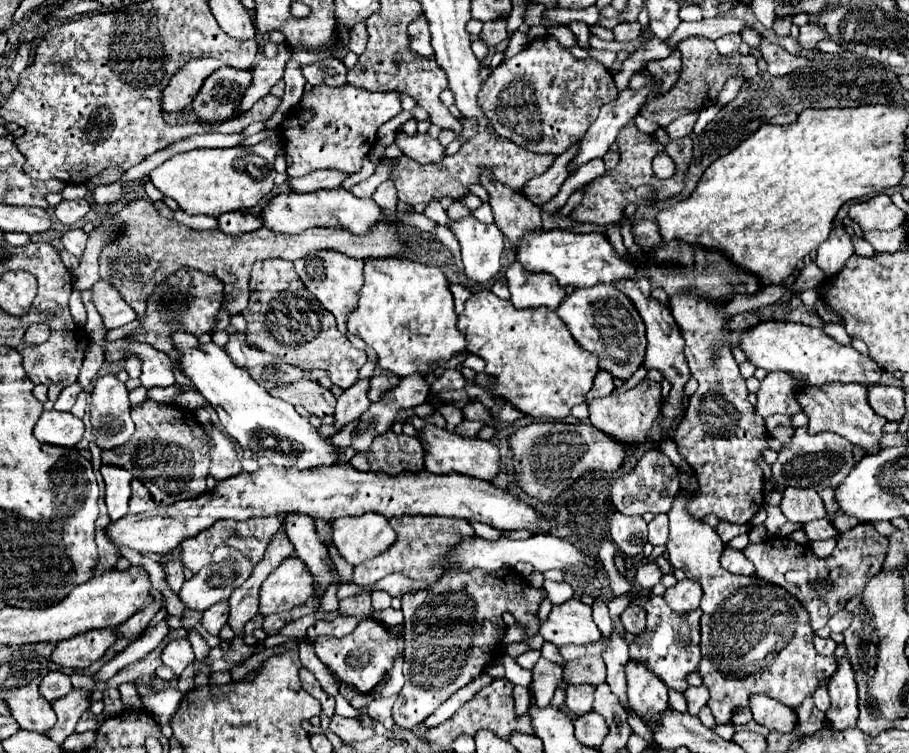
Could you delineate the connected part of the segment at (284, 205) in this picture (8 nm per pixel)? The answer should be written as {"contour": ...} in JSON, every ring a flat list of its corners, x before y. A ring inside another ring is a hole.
{"contour":[[337,188,337,190,317,190,307,194,295,194,285,192,267,202,263,208,263,220,265,228,273,228,273,232,281,234,299,234,307,228,341,228,355,236,365,236,371,226,377,222,393,222,389,214,385,214,371,198,357,198,351,192]]}

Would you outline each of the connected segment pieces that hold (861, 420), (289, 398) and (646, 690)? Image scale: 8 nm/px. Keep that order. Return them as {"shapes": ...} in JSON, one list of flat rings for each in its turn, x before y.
{"shapes":[[[823,384,823,386,811,386,801,388,797,392,797,402,805,416,809,418,807,428,813,434,819,432,835,432,847,440,851,440,855,446,861,446,869,450,869,454,877,452,877,444,883,436,885,418,877,416,873,408,867,404,867,388,861,384]],[[295,380,291,384,283,384,269,390,269,394,293,406,303,406,309,414,315,416,333,414,335,408,335,396,313,380]],[[629,660,625,666,629,684,629,704,631,708,647,720,657,720,657,716,667,708,669,688,661,678,657,678,643,662]]]}

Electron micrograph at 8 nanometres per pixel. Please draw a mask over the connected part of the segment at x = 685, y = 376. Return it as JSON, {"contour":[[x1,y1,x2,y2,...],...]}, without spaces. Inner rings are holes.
{"contour":[[631,290,631,296,629,296,639,312,639,316,643,318,645,322,645,328,647,328,647,356,645,356,645,370,659,370,663,374,665,380,671,382,671,392,667,398,663,398,663,404,661,404,661,414,663,414,663,422,661,422,661,428,663,428,663,436,671,436,669,430,673,430,673,424,675,422,681,422,683,420,683,414,685,414,685,408,683,408,683,388,687,384,687,380,691,378,689,374,689,366,687,366,687,360,685,360,685,354,683,354,683,338,681,338,681,332,677,332,677,324,669,312,669,306,667,304,661,304,659,300,651,298,651,296,645,296,641,290]]}

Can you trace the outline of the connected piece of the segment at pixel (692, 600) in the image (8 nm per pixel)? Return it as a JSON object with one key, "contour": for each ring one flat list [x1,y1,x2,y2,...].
{"contour":[[681,580,677,582,673,588,667,588,665,592,665,602,675,610,675,612,691,612,695,608,699,608,699,602,701,602,701,596,703,596,703,590,701,590,701,584,699,582,693,582,693,580]]}

